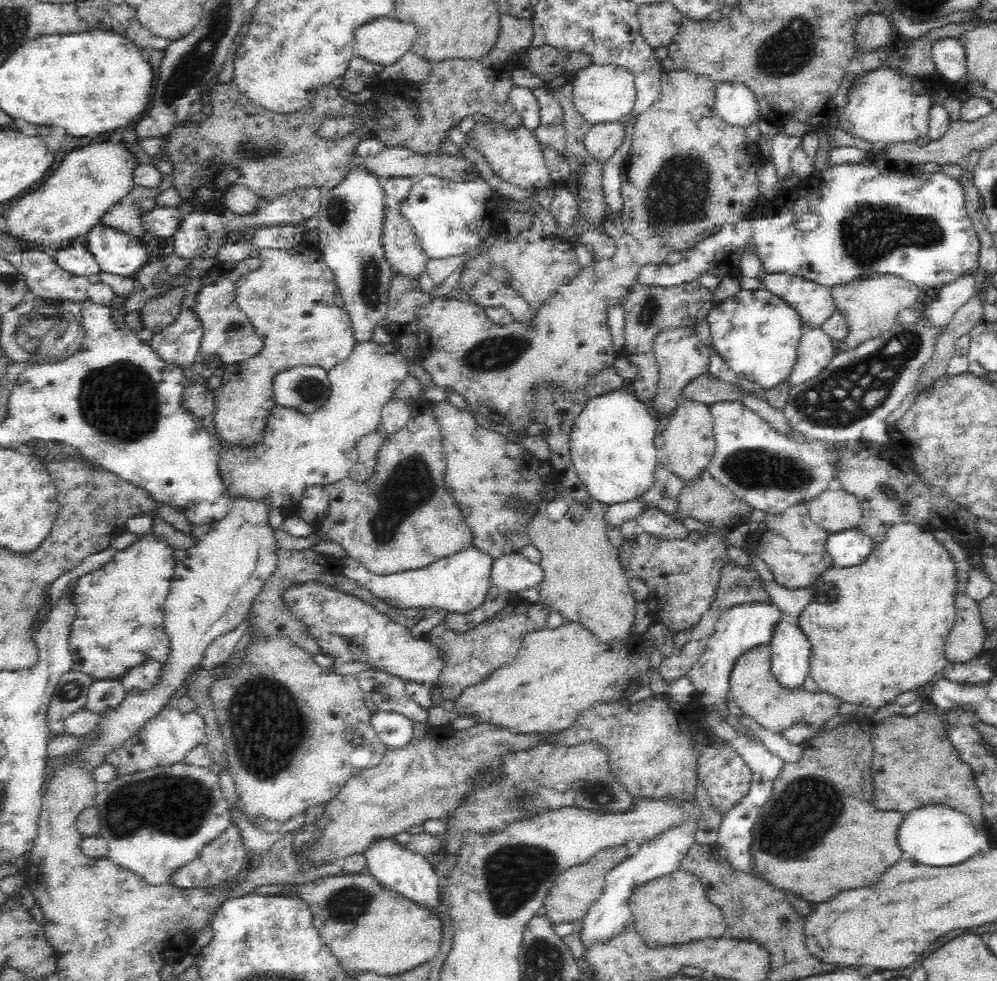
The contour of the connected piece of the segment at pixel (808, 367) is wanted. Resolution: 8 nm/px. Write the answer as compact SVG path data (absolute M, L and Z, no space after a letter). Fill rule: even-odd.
M805 327L797 348L796 364L788 376L790 386L816 378L835 358L833 340L821 328Z

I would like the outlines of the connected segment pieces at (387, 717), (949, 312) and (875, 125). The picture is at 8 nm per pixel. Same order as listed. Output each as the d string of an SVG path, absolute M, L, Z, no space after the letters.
M379 710L375 714L370 713L370 724L379 738L379 741L387 747L403 747L412 736L413 720L407 716L392 712Z
M960 278L943 286L940 291L932 294L928 308L930 319L935 326L946 327L949 325L954 313L973 295L978 289L978 278Z
M875 69L855 78L842 117L850 122L850 133L868 143L915 142L929 135L929 94L923 81L898 76L893 69Z

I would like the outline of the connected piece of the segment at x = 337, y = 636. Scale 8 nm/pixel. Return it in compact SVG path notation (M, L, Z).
M312 582L300 588L288 588L284 597L292 605L293 612L308 625L326 654L341 661L366 661L374 668L426 686L434 684L444 668L444 656L438 648L423 638L412 637L410 630L394 624L355 596Z

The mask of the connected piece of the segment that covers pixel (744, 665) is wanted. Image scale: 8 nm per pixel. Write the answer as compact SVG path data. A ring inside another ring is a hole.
M769 645L754 647L736 660L730 676L730 695L754 722L766 730L780 734L792 726L808 726L816 735L816 732L822 732L826 724L842 712L844 704L842 697L822 689L820 692L810 692L803 685L782 685L772 673Z

